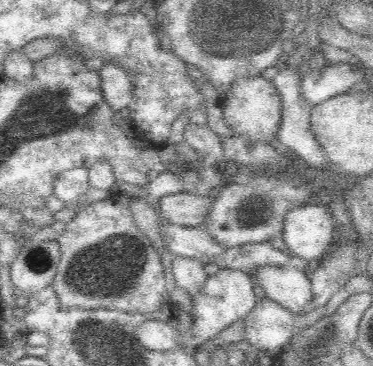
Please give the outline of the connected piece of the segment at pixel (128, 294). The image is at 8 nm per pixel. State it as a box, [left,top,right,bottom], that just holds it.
[52,198,172,316]

